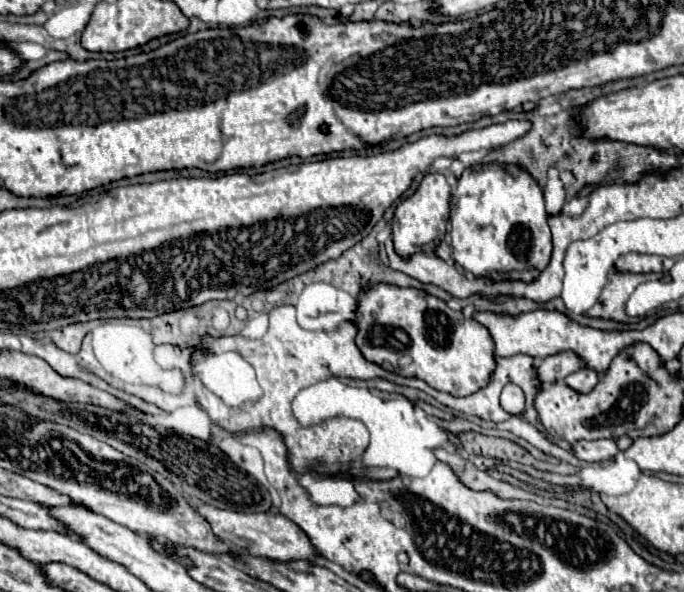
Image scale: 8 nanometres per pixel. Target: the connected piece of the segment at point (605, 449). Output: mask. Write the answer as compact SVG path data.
M599 439L599 441L577 441L573 445L573 453L587 461L587 463L599 463L609 461L619 453L619 447L615 439Z

